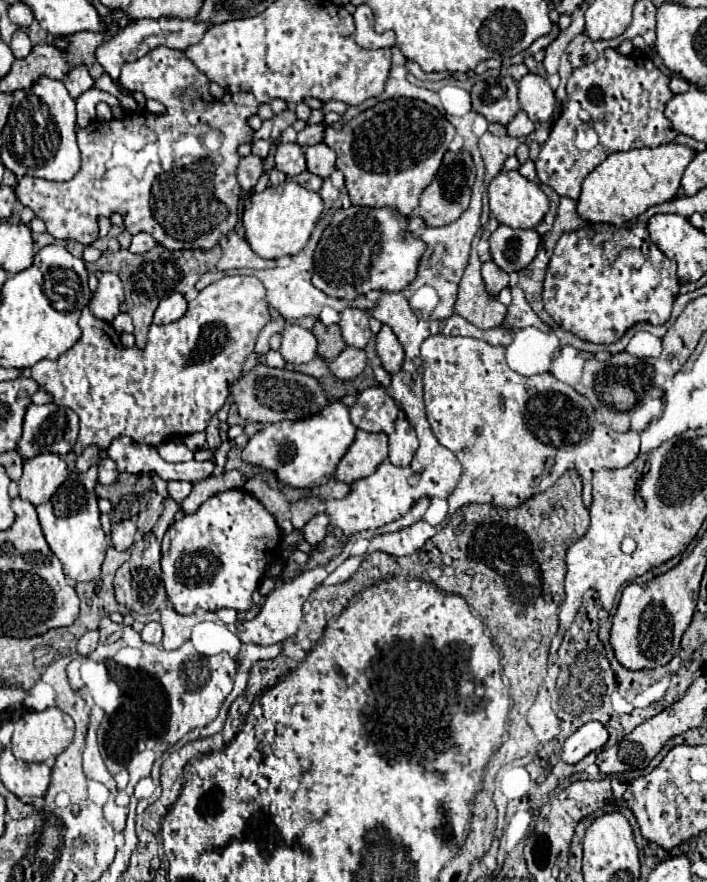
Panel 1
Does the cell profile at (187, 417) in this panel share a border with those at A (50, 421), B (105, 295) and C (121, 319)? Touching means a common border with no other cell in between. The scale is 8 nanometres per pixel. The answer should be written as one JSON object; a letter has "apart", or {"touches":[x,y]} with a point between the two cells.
{"A":{"touches":[76,415]},"B":{"touches":[97,317]},"C":{"touches":[115,329]}}

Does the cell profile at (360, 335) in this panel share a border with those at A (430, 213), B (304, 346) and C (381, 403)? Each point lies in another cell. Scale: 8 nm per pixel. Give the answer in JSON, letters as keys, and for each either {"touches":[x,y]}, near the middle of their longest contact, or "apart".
{"A":"apart","B":"apart","C":"apart"}

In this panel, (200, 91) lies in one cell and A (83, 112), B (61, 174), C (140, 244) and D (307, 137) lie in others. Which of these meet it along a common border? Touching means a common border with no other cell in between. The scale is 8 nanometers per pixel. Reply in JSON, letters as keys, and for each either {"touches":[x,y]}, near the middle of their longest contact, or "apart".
{"A":{"touches":[88,124]},"B":{"touches":[58,181]},"C":{"touches":[146,233]},"D":"apart"}

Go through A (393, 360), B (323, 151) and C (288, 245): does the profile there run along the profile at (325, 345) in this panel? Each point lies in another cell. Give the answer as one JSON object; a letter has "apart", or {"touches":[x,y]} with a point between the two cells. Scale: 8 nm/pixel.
{"A":"apart","B":"apart","C":"apart"}

